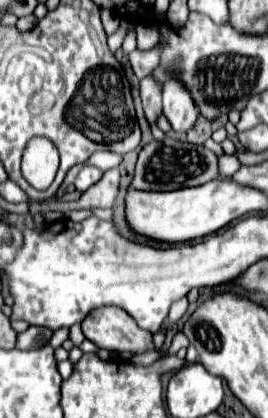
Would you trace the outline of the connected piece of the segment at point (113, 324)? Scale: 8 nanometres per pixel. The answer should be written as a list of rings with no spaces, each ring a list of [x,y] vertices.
[[[98,307],[82,319],[82,331],[86,339],[100,349],[110,351],[152,351],[152,333],[142,331],[134,319],[118,307]]]

